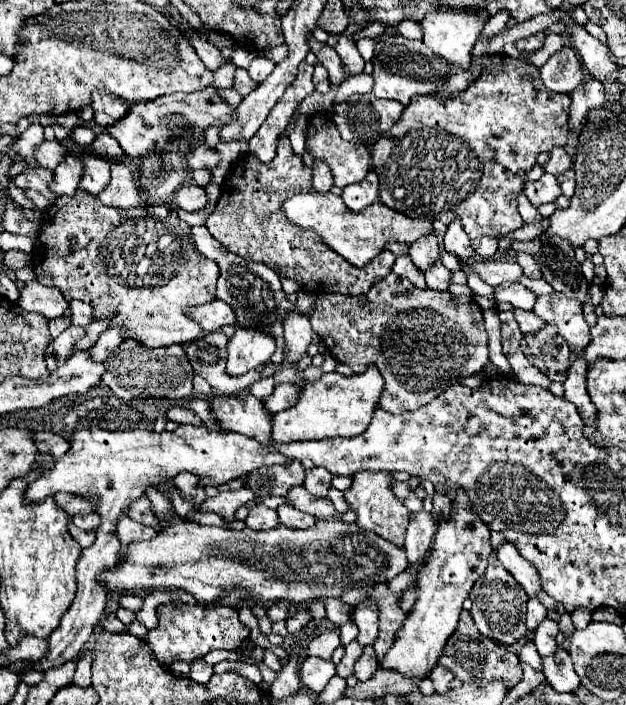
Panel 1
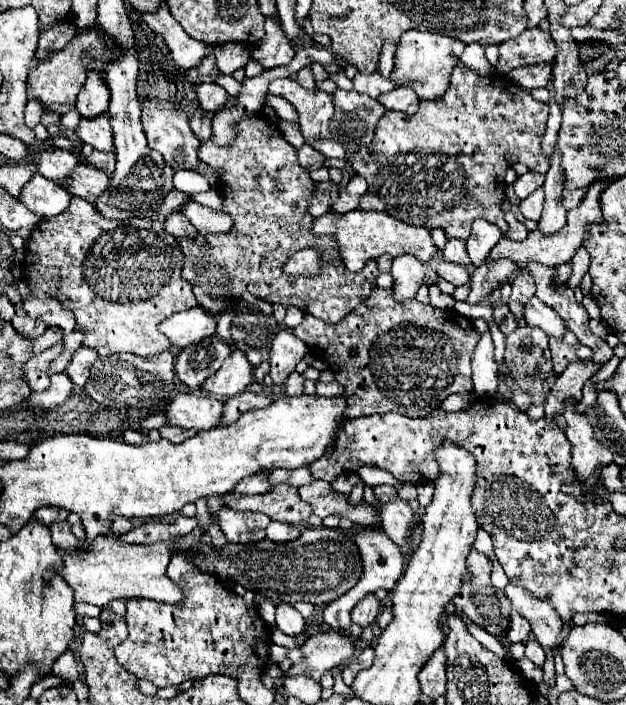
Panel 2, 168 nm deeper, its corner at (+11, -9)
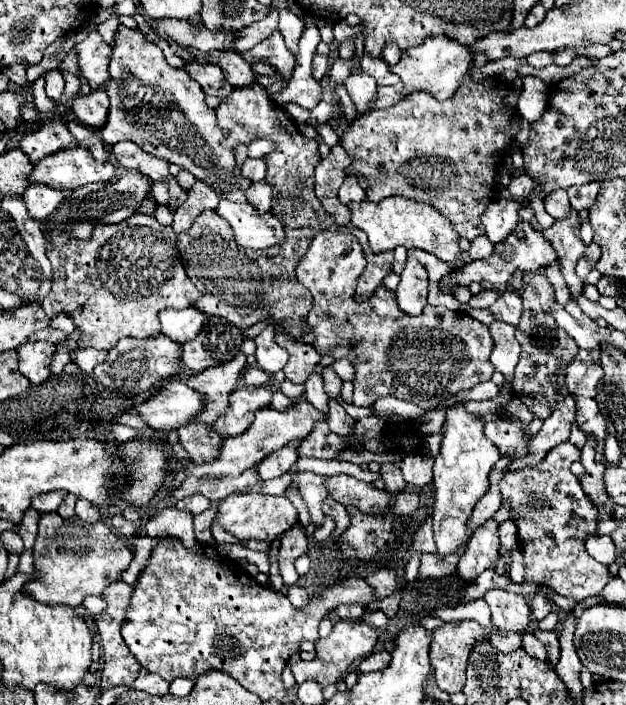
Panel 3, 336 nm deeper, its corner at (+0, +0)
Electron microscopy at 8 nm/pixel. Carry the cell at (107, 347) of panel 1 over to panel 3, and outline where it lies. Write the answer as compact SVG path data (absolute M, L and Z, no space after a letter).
M79 348L71 352L71 362L75 362L85 374L91 374L93 368L107 358L105 350L93 350L93 348Z

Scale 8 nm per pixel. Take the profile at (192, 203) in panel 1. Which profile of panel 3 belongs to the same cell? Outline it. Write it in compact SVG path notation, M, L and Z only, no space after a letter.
M221 198L217 214L225 218L235 234L239 246L245 248L269 248L281 244L285 238L281 222L273 212L257 212L251 204L237 204Z

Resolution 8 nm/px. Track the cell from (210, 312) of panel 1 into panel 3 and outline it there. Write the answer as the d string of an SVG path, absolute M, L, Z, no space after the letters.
M183 308L183 310L163 310L159 312L161 334L171 338L177 344L193 340L199 334L199 328L205 322L205 314L197 308Z

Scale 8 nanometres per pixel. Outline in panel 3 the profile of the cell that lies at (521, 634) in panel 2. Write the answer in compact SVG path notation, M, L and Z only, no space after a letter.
M545 588L537 590L531 598L531 614L535 620L543 620L553 610L553 600L547 596Z

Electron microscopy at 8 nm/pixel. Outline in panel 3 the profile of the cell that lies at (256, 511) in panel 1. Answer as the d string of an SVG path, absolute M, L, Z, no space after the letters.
M231 494L227 500L221 500L217 508L215 522L233 534L235 538L241 538L239 542L257 538L257 540L267 540L273 542L279 534L289 530L297 520L297 510L295 506L285 498L285 496L263 496L263 494Z

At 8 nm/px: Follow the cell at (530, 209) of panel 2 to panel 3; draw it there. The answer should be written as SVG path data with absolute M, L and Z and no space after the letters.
M559 190L559 192L553 192L551 196L547 196L545 210L553 218L557 218L557 220L567 218L571 214L571 206L569 206L569 200L567 200L567 192L565 190Z

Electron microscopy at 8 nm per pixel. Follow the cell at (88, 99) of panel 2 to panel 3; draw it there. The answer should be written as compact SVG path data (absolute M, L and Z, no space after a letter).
M91 32L81 44L75 46L79 68L83 76L89 80L91 88L103 88L109 76L109 56L111 46L99 36L97 32Z

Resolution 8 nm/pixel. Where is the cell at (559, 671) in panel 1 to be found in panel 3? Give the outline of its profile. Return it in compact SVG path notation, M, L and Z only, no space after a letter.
M525 632L523 634L523 640L521 640L521 648L531 656L531 658L537 658L537 660L547 660L547 650L545 646L531 634L531 632Z

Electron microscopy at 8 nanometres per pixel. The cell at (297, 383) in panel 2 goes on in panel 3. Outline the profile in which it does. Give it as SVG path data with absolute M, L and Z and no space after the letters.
M313 372L313 374L309 376L309 380L305 382L305 394L303 394L303 398L305 398L307 402L311 402L319 412L323 412L323 414L329 416L329 406L327 406L329 396L327 396L325 390L323 390L323 378L321 378L319 374Z

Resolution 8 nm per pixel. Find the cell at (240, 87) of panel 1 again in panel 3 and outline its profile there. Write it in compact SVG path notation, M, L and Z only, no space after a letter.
M185 62L185 64L183 64L183 70L185 70L195 82L201 84L201 88L203 88L205 94L225 98L225 96L229 96L231 90L233 90L233 86L227 84L227 80L225 80L225 76L223 76L223 70L221 70L217 64Z

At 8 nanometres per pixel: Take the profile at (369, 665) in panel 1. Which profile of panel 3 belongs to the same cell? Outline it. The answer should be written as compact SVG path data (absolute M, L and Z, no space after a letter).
M381 650L381 652L371 654L369 658L365 658L361 662L359 670L361 672L381 672L381 670L385 670L389 666L389 662L391 662L391 654L385 652L385 650Z

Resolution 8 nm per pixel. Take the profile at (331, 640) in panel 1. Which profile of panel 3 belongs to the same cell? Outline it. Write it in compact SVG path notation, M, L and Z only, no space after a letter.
M339 620L327 638L319 638L315 642L315 660L311 660L311 662L301 660L295 664L289 664L289 668L291 668L297 684L315 680L315 682L319 682L319 686L325 688L329 684L335 684L349 670L349 666L353 662L369 656L375 650L375 644L377 644L377 632L369 624L365 624L361 620L349 620L349 622Z

